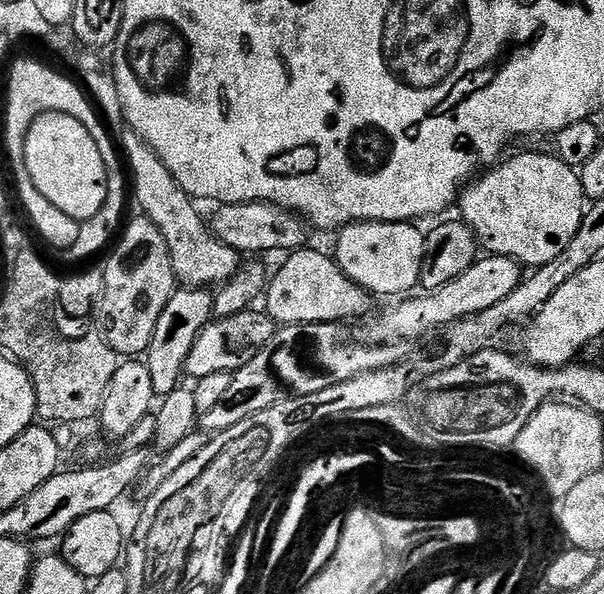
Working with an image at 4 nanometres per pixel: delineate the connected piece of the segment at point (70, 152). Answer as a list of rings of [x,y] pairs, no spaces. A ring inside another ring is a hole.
[[[64,113],[42,114],[26,134],[25,160],[34,186],[70,218],[83,222],[102,210],[108,189],[106,162],[102,162],[90,131],[76,118]]]

